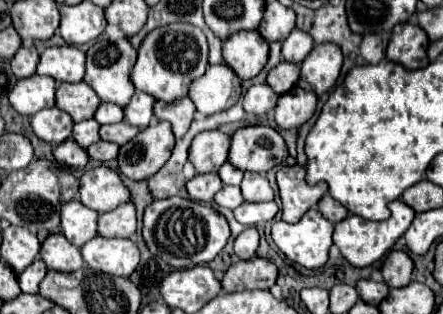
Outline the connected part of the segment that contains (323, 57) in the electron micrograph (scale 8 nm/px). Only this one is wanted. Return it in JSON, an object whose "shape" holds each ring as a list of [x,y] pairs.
{"shape":[[[333,42],[317,44],[311,50],[311,54],[303,60],[301,78],[297,84],[303,86],[303,90],[311,90],[321,96],[323,92],[335,86],[341,72],[341,64],[343,64],[343,52],[337,44]]]}

